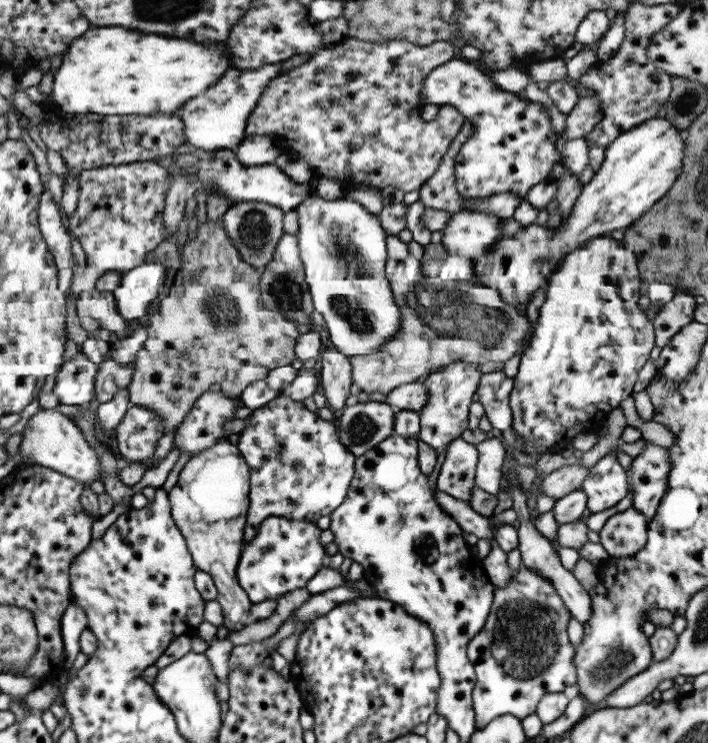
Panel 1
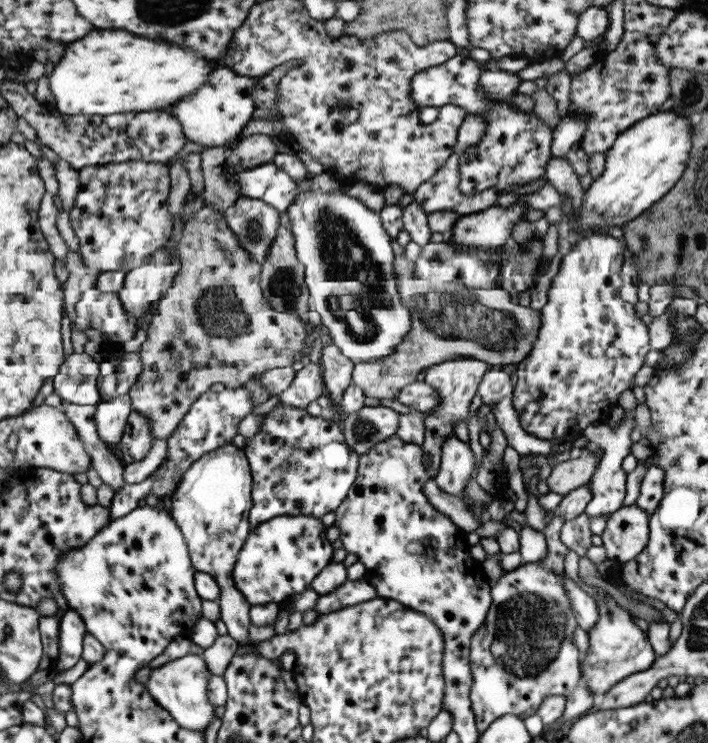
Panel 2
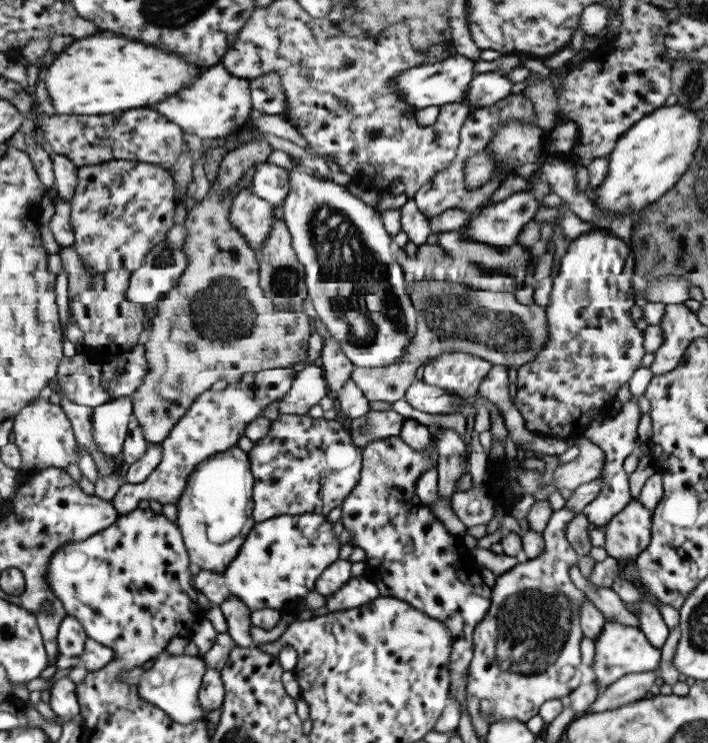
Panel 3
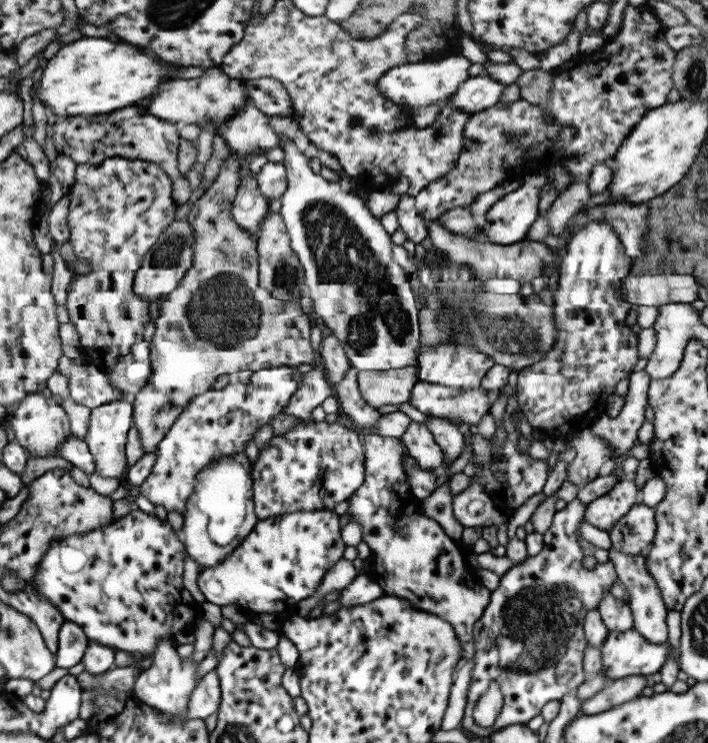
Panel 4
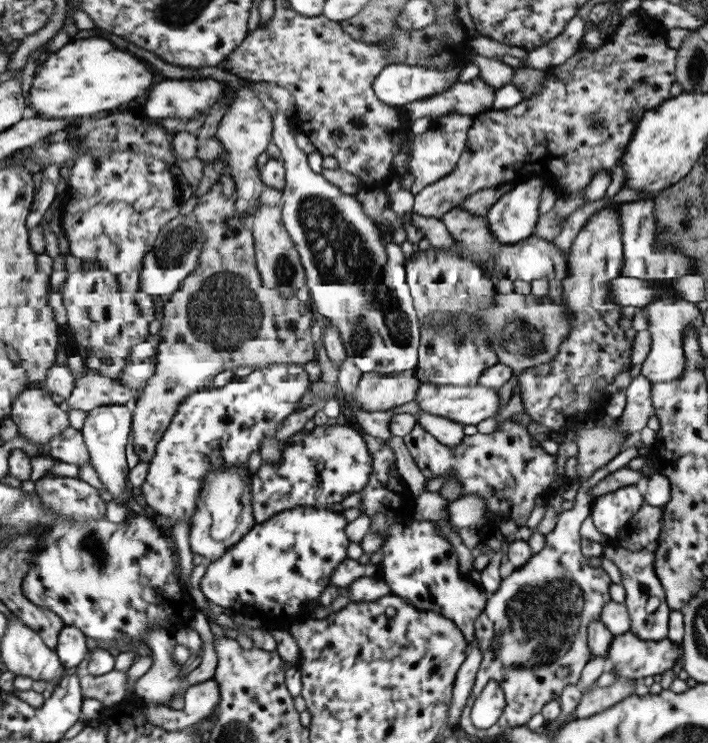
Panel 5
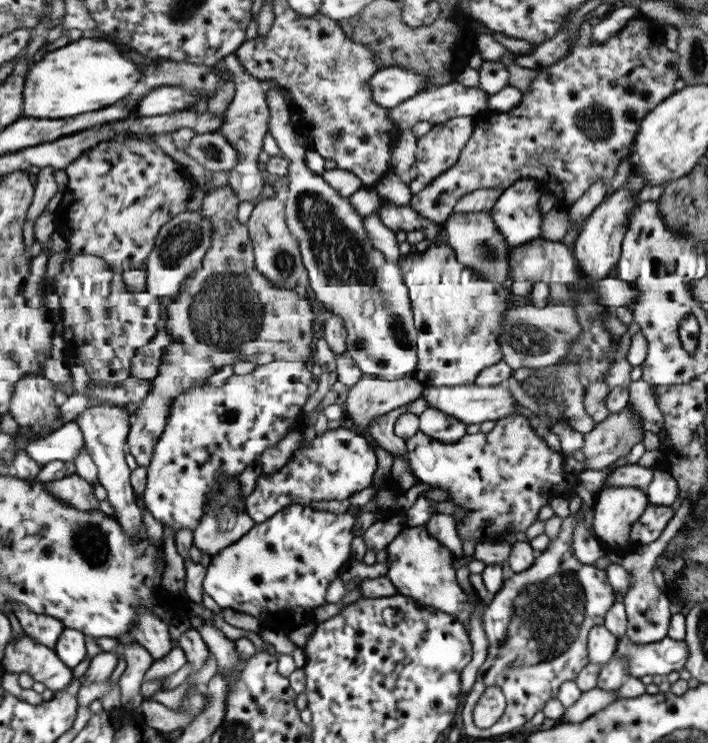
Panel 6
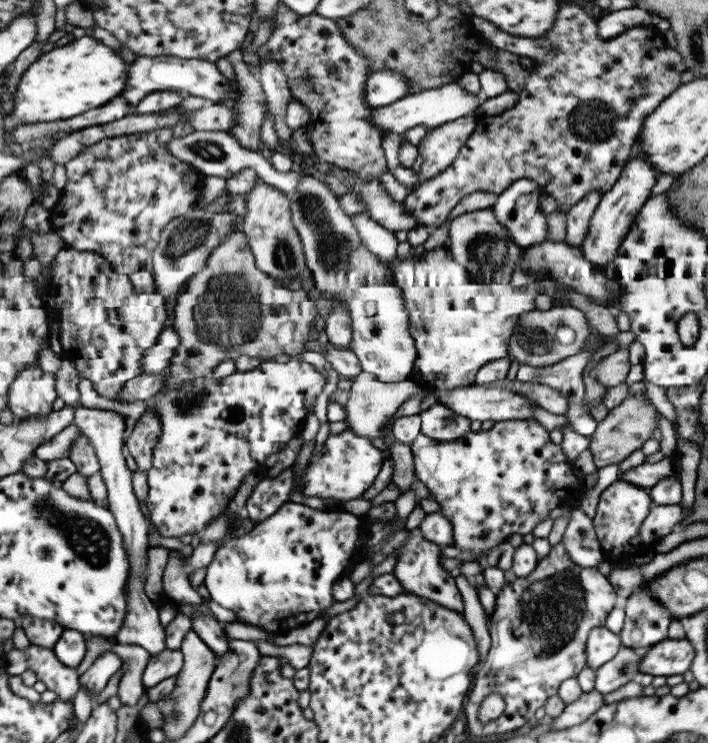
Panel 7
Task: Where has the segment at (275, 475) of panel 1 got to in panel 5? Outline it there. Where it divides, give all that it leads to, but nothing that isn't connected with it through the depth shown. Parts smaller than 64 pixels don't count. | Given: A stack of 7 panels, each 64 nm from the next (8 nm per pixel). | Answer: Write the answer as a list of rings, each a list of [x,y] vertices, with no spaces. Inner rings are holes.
[[[341,422],[335,425],[315,425],[309,434],[303,433],[302,430],[295,432],[286,438],[278,463],[262,461],[258,471],[250,476],[250,503],[254,522],[260,523],[279,511],[295,507],[329,509],[331,504],[340,503],[343,498],[347,498],[353,492],[359,492],[365,486],[369,476],[370,460],[363,437]]]

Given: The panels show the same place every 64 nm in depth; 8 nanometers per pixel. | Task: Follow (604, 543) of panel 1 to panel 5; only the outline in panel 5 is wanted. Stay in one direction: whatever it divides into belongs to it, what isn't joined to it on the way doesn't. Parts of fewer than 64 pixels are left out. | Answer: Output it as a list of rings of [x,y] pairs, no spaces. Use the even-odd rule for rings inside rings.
[[[643,503],[637,509],[635,514],[629,517],[629,520],[617,531],[616,541],[612,545],[622,547],[627,551],[639,551],[645,547],[651,546],[656,543],[658,534],[660,533],[662,523],[662,507],[651,506]]]

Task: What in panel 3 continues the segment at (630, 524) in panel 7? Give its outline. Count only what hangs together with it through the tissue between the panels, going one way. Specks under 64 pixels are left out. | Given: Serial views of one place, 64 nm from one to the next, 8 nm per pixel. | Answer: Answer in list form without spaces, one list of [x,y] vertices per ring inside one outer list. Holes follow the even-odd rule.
[[[639,367],[631,375],[628,380],[628,387],[632,397],[621,405],[619,412],[613,417],[598,418],[591,421],[587,428],[581,433],[585,435],[589,442],[596,444],[604,454],[604,463],[598,476],[600,480],[600,489],[596,497],[582,508],[582,514],[588,520],[590,526],[603,528],[604,524],[617,514],[626,504],[629,504],[631,497],[629,496],[629,485],[627,479],[629,475],[623,469],[624,458],[634,450],[635,438],[637,438],[637,425],[639,422],[639,415],[641,412],[637,407],[637,396],[644,394],[647,383],[652,379],[651,369]]]

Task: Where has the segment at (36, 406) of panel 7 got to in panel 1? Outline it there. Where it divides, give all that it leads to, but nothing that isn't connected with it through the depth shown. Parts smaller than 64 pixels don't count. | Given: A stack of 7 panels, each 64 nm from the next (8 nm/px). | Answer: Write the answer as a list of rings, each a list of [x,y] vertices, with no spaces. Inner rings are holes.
[[[39,407],[38,411],[28,419],[26,428],[22,430],[22,439],[13,462],[16,466],[37,463],[82,484],[91,484],[102,474],[99,457],[94,453],[79,427],[71,418],[59,414],[54,408]]]

